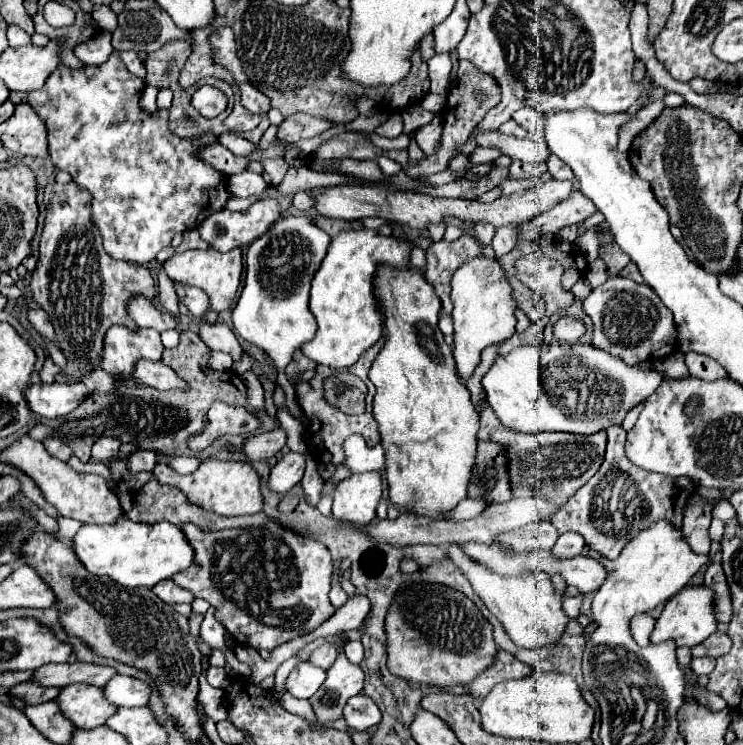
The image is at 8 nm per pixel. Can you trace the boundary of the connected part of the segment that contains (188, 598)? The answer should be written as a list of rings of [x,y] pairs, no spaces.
[[[171,579],[159,583],[153,587],[153,591],[157,593],[157,597],[161,601],[165,601],[167,605],[175,605],[175,603],[191,603],[193,601],[193,595],[181,587],[177,587]]]

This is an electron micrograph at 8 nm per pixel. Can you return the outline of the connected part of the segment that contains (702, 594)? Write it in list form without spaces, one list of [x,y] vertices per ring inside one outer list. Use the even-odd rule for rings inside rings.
[[[703,585],[697,587],[687,587],[681,589],[667,605],[665,605],[665,619],[657,619],[653,633],[651,633],[651,643],[663,643],[667,639],[673,639],[677,647],[695,647],[703,643],[711,633],[715,633],[717,621],[713,615],[713,599],[711,599],[711,589],[705,589]]]

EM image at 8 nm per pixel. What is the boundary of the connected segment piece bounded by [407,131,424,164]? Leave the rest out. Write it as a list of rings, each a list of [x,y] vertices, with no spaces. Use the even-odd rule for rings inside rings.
[[[412,131],[409,136],[411,137],[411,143],[407,150],[409,151],[409,163],[415,164],[418,163],[424,156],[424,153],[421,151],[415,140],[415,133],[417,131]]]

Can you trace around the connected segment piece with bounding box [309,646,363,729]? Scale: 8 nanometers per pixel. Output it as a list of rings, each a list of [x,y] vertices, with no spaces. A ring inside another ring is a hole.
[[[343,647],[337,651],[335,663],[327,669],[327,679],[323,687],[309,699],[319,723],[315,729],[323,729],[321,721],[341,719],[343,707],[349,697],[359,695],[363,691],[363,669],[347,661]]]

